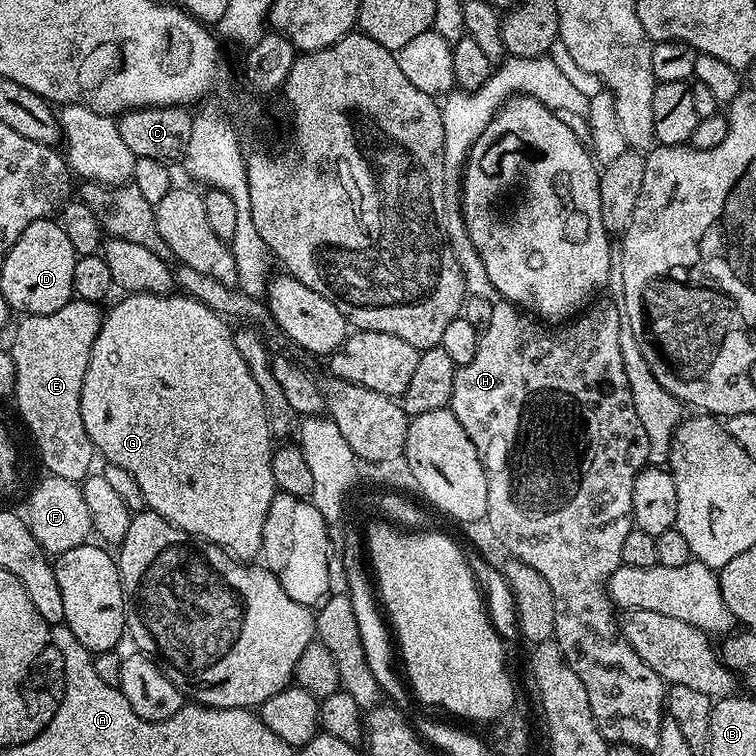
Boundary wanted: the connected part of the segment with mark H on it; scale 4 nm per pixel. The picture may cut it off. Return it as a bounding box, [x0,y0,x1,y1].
[450,302,666,754]

